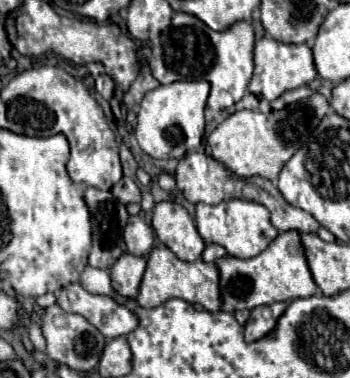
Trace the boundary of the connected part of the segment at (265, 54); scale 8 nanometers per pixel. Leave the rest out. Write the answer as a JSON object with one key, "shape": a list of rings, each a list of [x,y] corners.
{"shape":[[[262,37],[254,47],[254,75],[250,79],[250,93],[264,97],[268,101],[274,101],[284,91],[308,85],[312,79],[316,79],[316,69],[312,61],[312,51],[308,45],[286,45],[272,37]]]}

